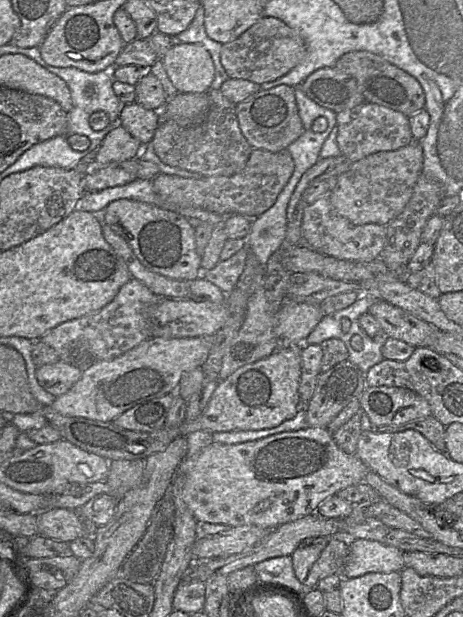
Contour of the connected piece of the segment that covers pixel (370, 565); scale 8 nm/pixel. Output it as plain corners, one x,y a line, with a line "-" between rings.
356,539
349,545
342,569
344,578
355,578
367,573
400,572
404,568
404,552
396,547
367,539

